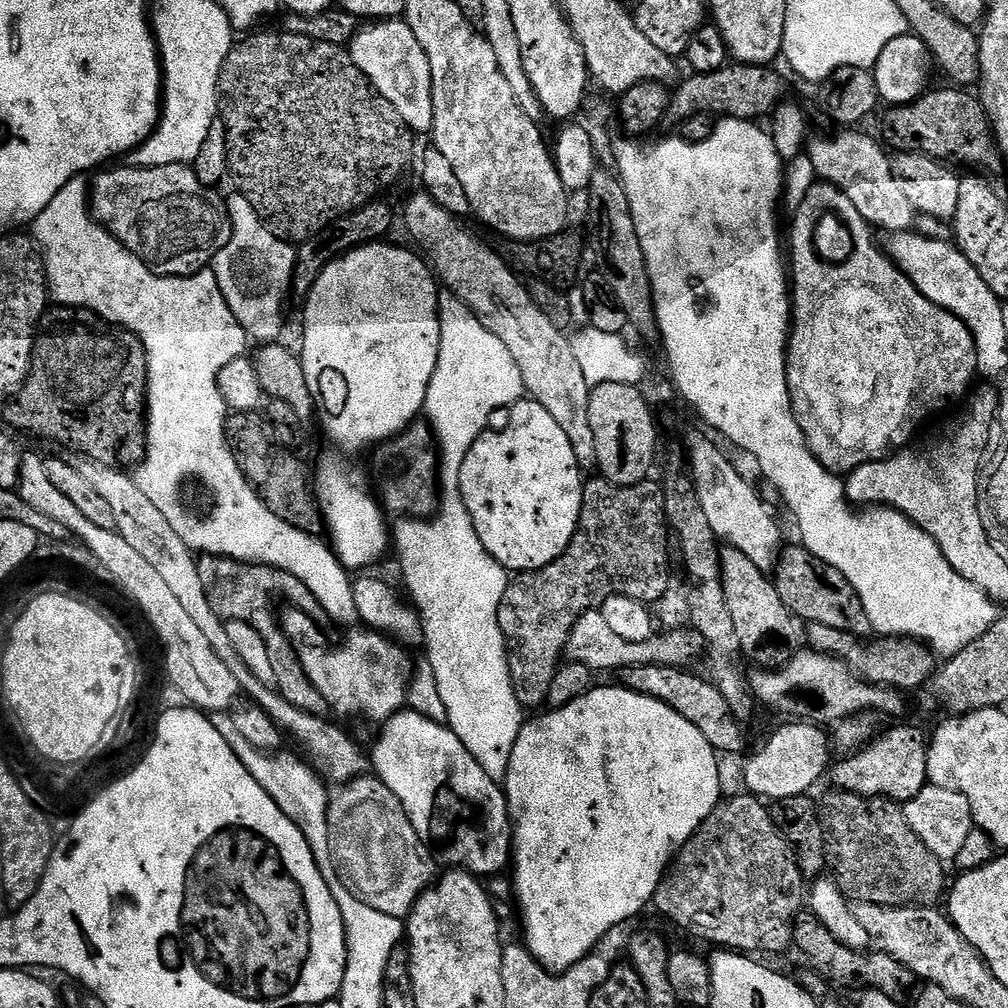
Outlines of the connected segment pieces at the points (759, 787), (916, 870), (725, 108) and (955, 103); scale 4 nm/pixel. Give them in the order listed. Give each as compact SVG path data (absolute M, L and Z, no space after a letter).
M784 722L784 725L781 726L780 729L777 730L776 733L773 734L772 737L769 738L768 741L765 742L764 745L761 746L760 749L757 750L756 753L753 754L752 757L748 760L748 765L744 768L744 784L749 793L757 798L763 798L765 801L768 802L775 802L781 800L782 798L794 798L795 796L802 796L808 793L811 793L813 790L812 787L815 786L816 783L819 782L820 779L825 779L826 773L829 771L830 763L828 764L828 748L830 752L830 736L828 736L823 727L817 726L815 723L812 722Z
M828 790L824 801L819 801L818 811L824 835L827 871L848 901L887 908L930 908L941 903L946 892L945 861L938 859L922 842L922 838L910 830L910 822L906 822L903 807L897 801L884 796L859 796Z
M729 62L723 68L713 72L698 72L689 75L689 80L682 81L683 79L681 79L675 85L677 88L674 88L672 100L668 104L667 123L670 122L673 126L679 126L691 118L691 116L697 116L699 113L709 113L717 118L751 120L753 122L763 121L763 116L764 119L771 117L777 106L785 99L784 80L774 69L775 67L762 64L737 64Z
M947 87L937 92L925 91L923 96L909 104L889 107L884 116L883 143L896 152L923 152L941 162L957 160L968 167L965 169L979 170L984 174L998 171L1002 157L983 104L963 87Z

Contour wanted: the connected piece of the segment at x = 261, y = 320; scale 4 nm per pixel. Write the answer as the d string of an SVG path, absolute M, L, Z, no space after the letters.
M233 194L227 197L228 216L232 220L232 237L230 242L216 255L214 261L214 271L218 278L218 286L230 306L234 310L234 318L242 326L242 330L253 341L256 342L276 342L281 339L280 331L284 328L284 299L289 299L292 286L292 275L296 265L296 248L289 241L275 236L260 216L250 206L250 202L245 196Z

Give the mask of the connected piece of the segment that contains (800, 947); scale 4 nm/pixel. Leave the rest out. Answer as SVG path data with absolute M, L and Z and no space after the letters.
M802 910L792 923L792 943L795 951L800 951L808 959L808 964L824 980L829 980L836 988L849 988L859 993L861 990L878 990L878 994L886 994L886 998L894 998L902 1006L907 1005L913 995L912 987L918 984L918 978L898 958L890 958L890 954L869 950L866 952L852 952L818 918L811 910Z

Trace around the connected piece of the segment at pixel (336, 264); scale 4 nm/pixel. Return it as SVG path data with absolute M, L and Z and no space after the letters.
M388 243L361 244L330 261L306 297L302 351L306 386L310 386L321 430L328 435L330 443L337 444L344 452L379 446L413 423L423 413L430 378L438 362L437 277L423 255L415 256L408 248Z

